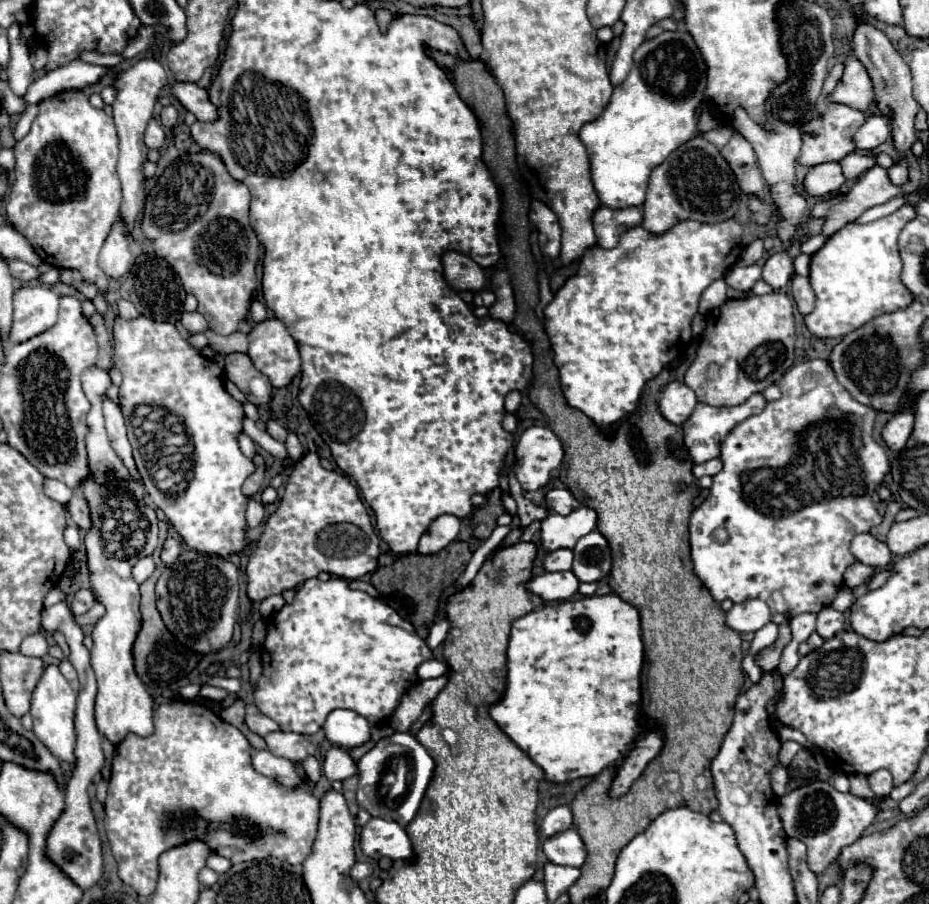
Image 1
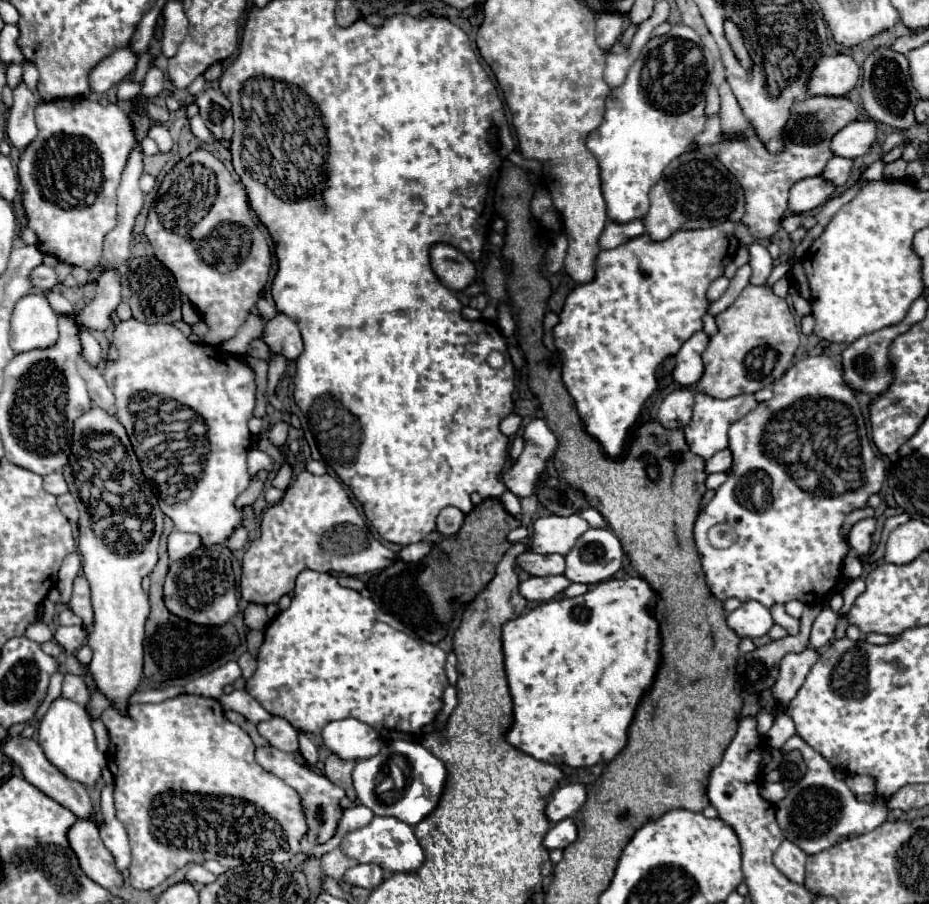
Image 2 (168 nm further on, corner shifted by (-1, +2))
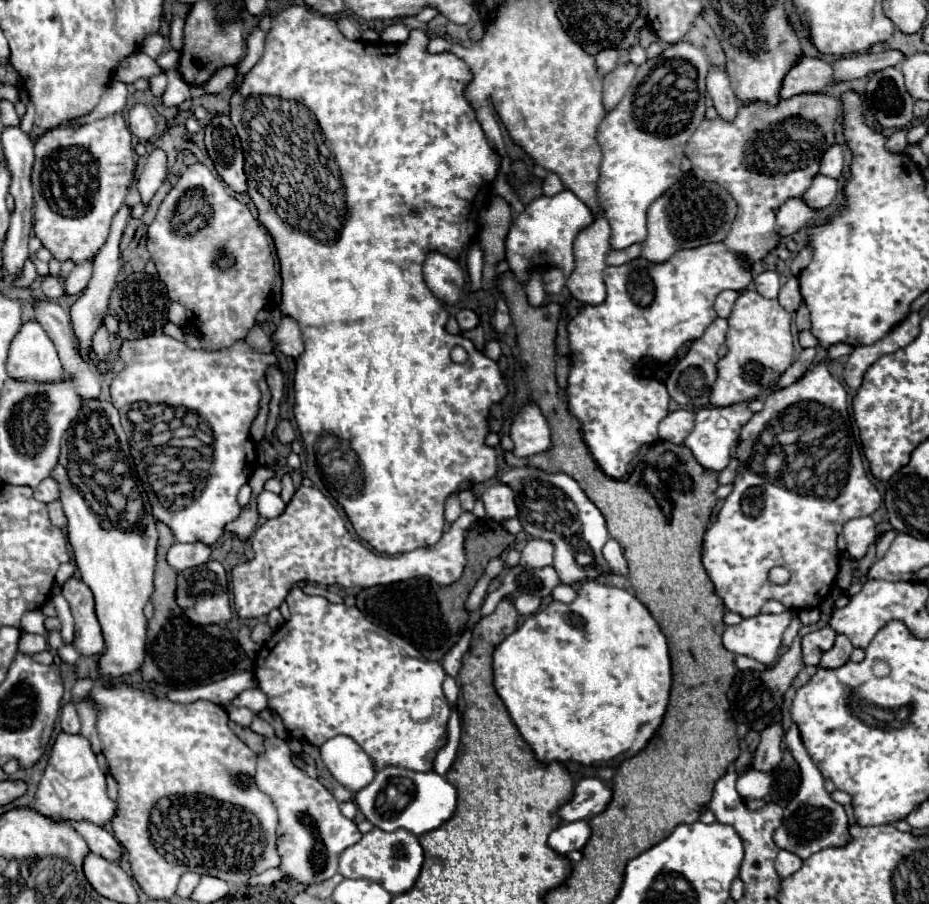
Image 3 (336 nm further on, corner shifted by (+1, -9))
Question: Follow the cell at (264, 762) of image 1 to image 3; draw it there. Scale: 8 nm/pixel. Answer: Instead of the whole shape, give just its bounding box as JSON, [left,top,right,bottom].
[255,736,361,886]

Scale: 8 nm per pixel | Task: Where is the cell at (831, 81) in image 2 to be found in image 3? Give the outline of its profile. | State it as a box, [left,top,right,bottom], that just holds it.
[781,58,833,98]

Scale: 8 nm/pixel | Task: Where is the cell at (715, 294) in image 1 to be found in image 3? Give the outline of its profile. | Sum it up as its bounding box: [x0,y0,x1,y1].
[715,290,739,318]

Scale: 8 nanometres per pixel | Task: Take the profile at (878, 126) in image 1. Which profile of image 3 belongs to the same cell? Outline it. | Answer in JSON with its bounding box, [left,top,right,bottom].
[819,144,843,178]

